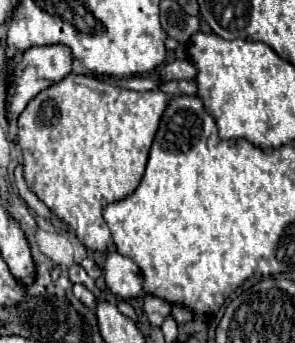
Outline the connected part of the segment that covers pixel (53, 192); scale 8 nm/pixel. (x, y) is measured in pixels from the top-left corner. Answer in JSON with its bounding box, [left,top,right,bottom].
[17,74,165,252]

